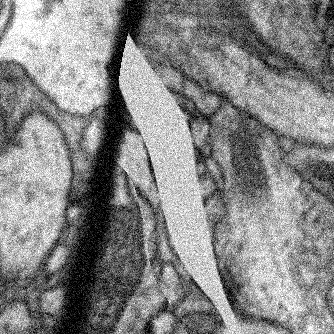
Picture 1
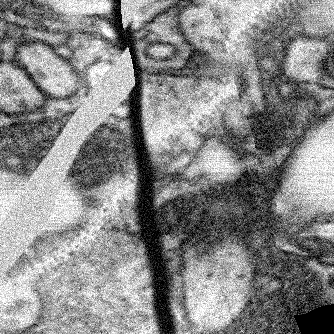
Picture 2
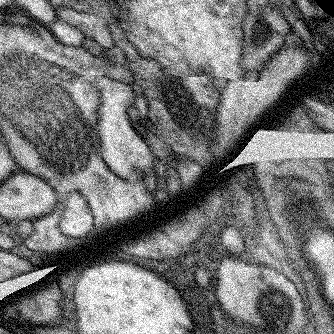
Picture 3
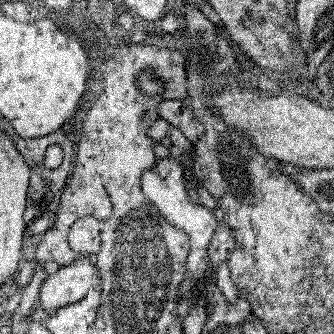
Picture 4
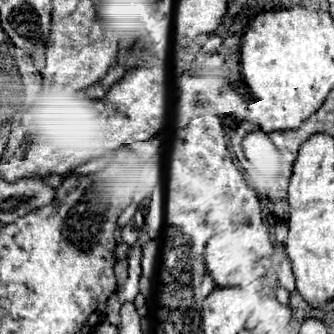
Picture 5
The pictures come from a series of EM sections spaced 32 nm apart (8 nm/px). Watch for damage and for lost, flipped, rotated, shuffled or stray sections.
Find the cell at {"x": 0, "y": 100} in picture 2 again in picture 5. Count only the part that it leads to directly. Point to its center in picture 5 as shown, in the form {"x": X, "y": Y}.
{"x": 225, "y": 309}

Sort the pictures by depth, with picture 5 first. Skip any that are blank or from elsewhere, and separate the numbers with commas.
5, 1, 3, 4, 2

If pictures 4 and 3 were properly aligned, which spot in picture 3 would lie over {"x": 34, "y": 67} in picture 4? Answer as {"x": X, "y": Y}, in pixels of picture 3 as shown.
{"x": 137, "y": 324}

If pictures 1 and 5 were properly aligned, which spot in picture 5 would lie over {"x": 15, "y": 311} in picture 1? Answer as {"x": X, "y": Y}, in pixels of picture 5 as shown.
{"x": 313, "y": 329}

